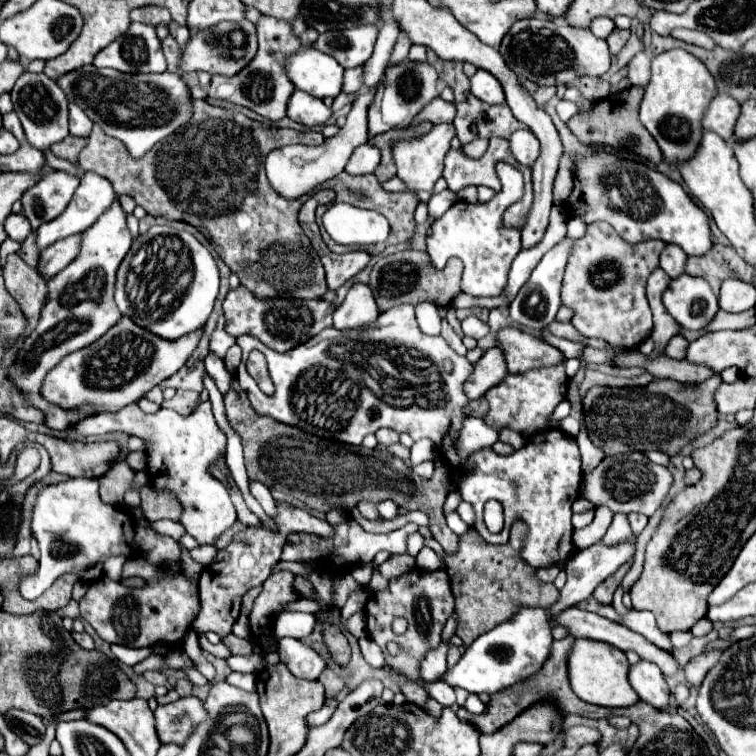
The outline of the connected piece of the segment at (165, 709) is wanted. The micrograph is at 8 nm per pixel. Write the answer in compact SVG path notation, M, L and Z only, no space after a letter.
M183 697L175 703L159 705L154 712L161 743L183 743L191 729L203 721L203 703L197 697Z

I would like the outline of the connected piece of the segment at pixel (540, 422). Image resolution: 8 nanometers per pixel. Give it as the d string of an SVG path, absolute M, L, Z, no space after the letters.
M563 361L553 367L539 367L525 373L507 373L501 383L491 387L485 393L485 399L489 403L489 411L483 417L483 421L497 431L501 429L513 429L521 435L535 435L539 431L549 429L549 419L555 411L555 407L565 399L567 395L567 375Z

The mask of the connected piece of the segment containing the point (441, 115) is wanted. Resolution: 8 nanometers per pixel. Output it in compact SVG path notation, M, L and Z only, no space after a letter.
M437 97L431 103L427 103L423 107L423 111L417 113L411 127L417 127L423 121L429 121L433 125L437 125L437 123L453 123L453 119L455 119L455 105L443 101L441 97Z

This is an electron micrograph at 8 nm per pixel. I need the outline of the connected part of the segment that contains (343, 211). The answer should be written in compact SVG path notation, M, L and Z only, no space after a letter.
M333 203L322 217L325 231L341 245L373 245L387 239L387 219L377 211Z

